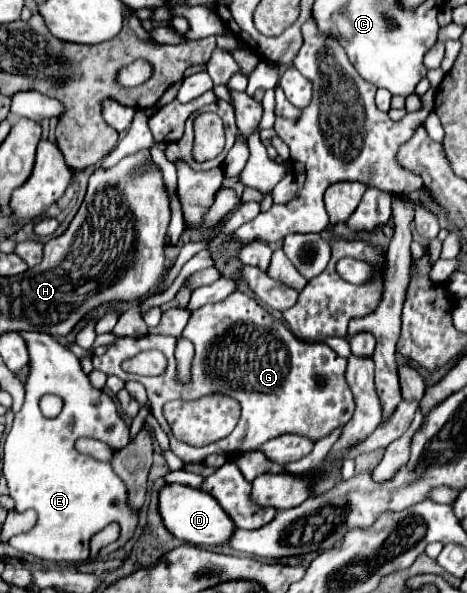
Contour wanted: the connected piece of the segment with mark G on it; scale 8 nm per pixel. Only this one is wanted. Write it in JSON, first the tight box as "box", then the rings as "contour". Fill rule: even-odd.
{"box":[94,291,354,463],"contour":[[[234,291],[226,301],[218,301],[212,305],[204,305],[192,313],[192,319],[182,331],[184,339],[190,339],[196,347],[196,355],[192,361],[192,381],[188,385],[176,383],[176,339],[162,335],[144,335],[144,337],[120,337],[116,343],[108,345],[106,355],[94,357],[94,369],[106,375],[118,375],[124,381],[140,381],[152,403],[152,415],[160,423],[160,427],[170,437],[170,449],[184,463],[202,463],[210,453],[246,453],[258,449],[266,441],[284,435],[304,435],[308,439],[318,441],[328,435],[338,425],[344,425],[354,415],[354,397],[344,379],[346,359],[336,355],[326,343],[306,343],[296,339],[282,321],[274,319],[264,307],[260,307],[252,297]],[[158,349],[166,355],[168,367],[162,375],[156,377],[140,377],[126,373],[122,363],[132,359],[140,351]],[[210,393],[226,393],[240,401],[242,417],[238,427],[228,439],[206,447],[190,447],[178,439],[174,439],[170,425],[162,413],[164,403],[172,399],[194,401]]]}

